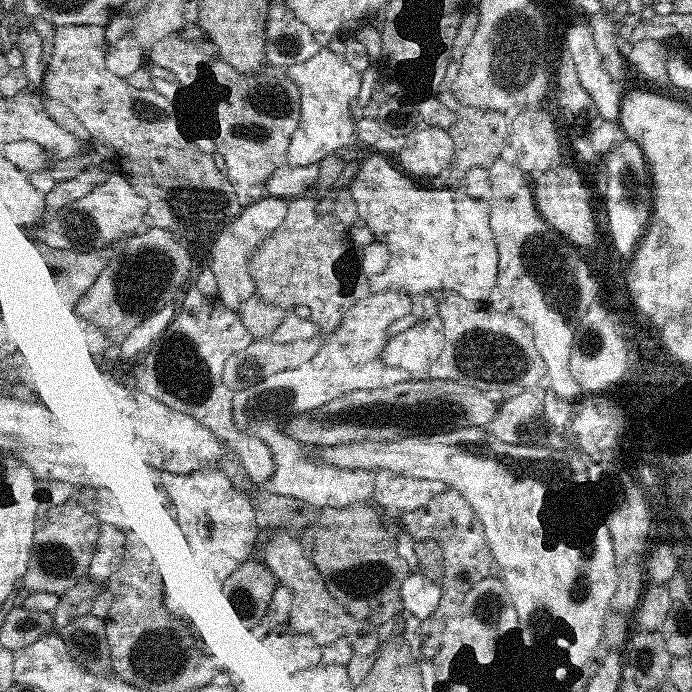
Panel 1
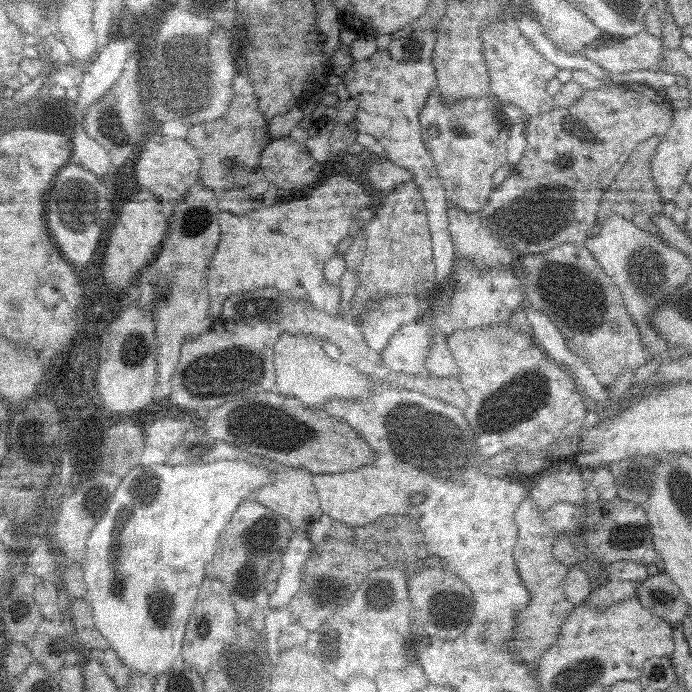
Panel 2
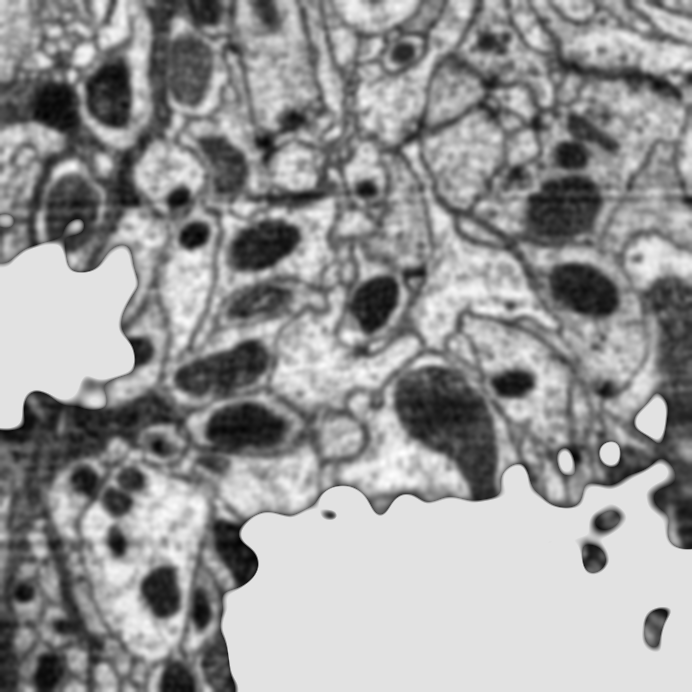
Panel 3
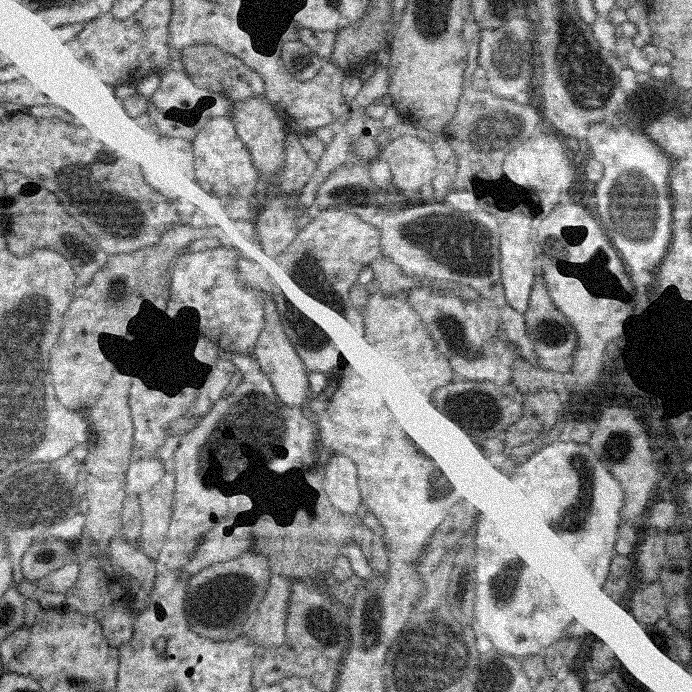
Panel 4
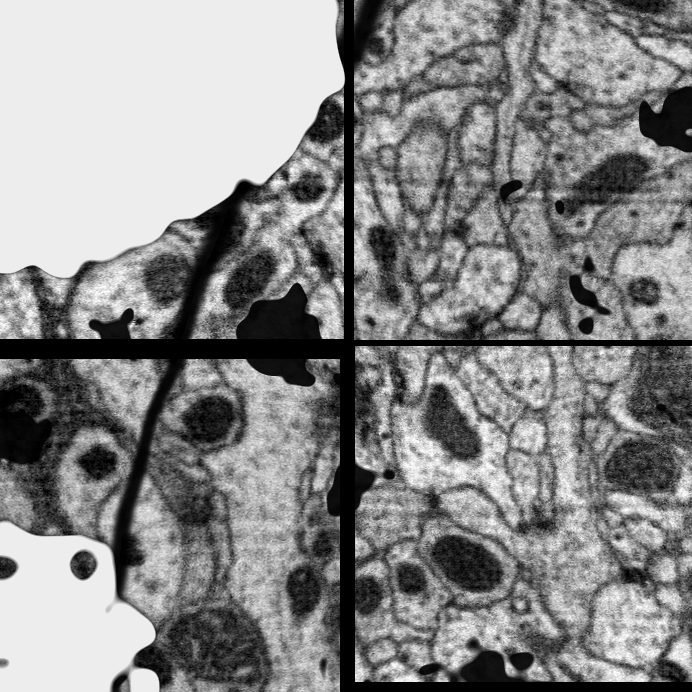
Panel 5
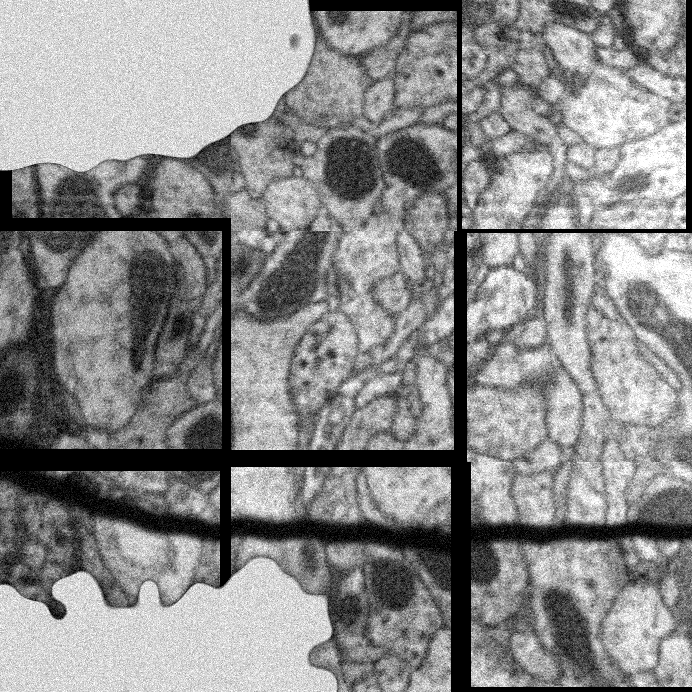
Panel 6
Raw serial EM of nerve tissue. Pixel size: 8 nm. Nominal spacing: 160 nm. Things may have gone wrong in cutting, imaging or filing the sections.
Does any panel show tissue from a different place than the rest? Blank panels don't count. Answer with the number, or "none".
none

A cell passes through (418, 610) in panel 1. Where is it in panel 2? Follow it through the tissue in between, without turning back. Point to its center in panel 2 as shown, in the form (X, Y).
(300, 547)

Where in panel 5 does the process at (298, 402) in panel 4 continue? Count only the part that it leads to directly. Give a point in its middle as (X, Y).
(412, 362)

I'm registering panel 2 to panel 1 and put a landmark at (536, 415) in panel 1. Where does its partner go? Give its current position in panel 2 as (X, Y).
(177, 433)

